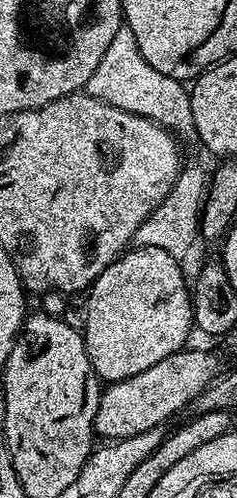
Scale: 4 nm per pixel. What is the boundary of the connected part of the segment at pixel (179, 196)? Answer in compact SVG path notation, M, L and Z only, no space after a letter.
M198 154L192 155L191 158L189 155L166 199L148 215L144 224L140 224L140 228L136 228L133 245L160 248L162 251L168 252L168 256L185 260L194 246L194 241L199 241L200 238L202 207L206 204L211 177L211 171L209 169L206 171L205 160Z

